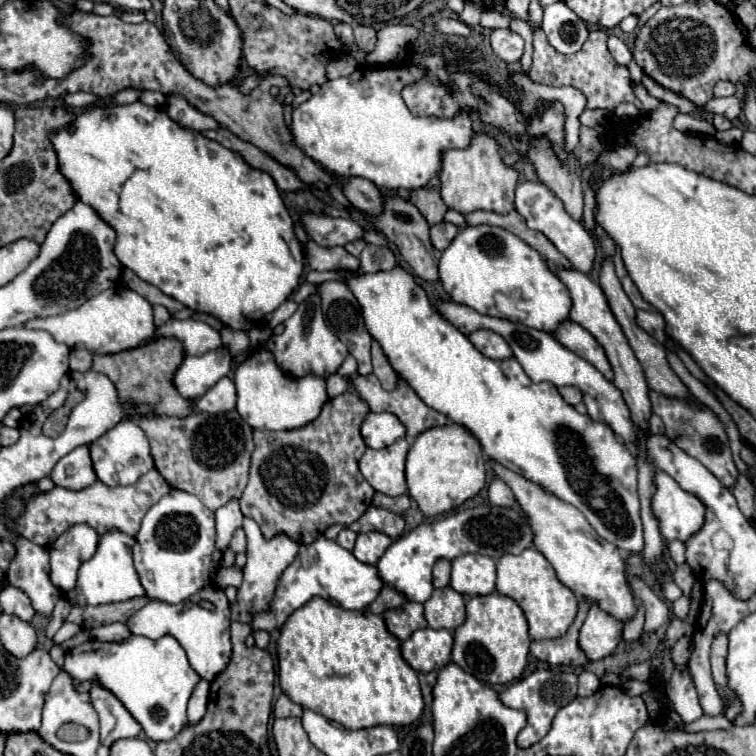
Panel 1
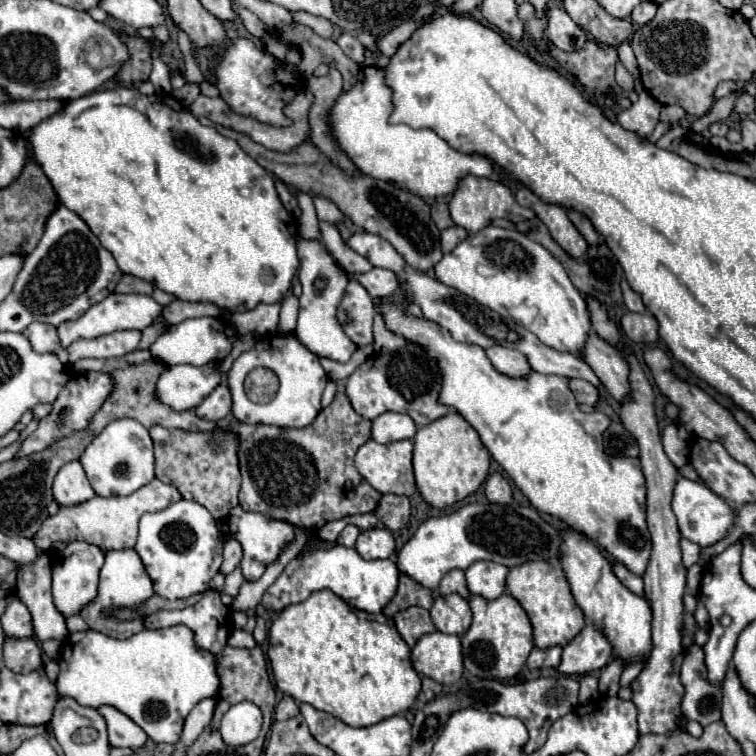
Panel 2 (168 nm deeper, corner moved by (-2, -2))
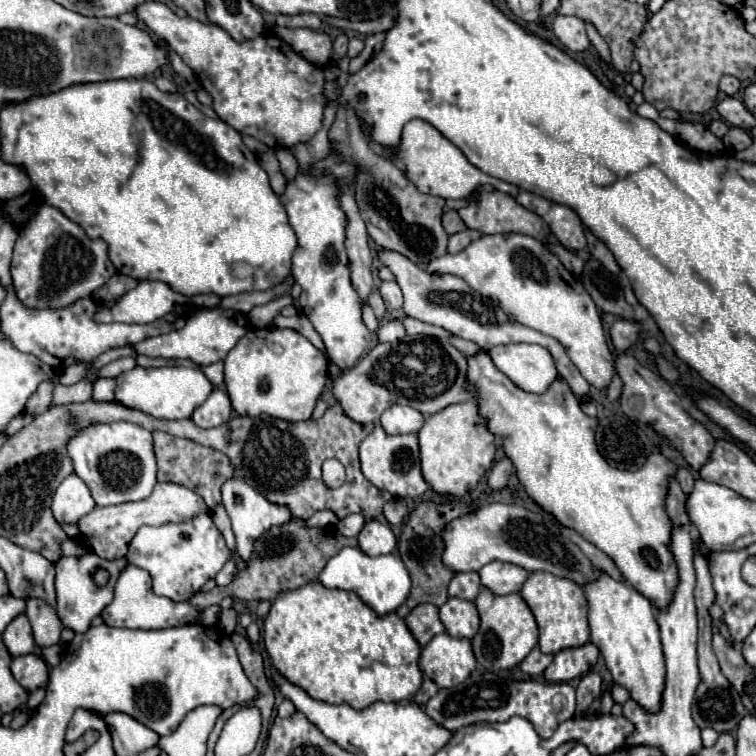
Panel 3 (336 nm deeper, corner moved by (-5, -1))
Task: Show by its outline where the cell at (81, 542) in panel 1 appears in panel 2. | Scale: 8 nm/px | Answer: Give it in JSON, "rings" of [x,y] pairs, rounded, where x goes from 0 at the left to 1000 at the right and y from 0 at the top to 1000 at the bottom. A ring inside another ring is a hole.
{"rings":[[[99,714],[81,728],[81,735],[73,738],[67,754],[70,754],[70,794],[83,815],[102,812],[128,788],[128,765],[134,749],[136,749],[136,728],[131,722]]]}

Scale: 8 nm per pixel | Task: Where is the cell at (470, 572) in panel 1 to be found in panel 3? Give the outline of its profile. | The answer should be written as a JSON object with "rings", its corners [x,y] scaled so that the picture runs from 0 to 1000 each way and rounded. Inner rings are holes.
{"rings":[[[651,742],[640,747],[635,755],[635,769],[640,776],[646,776],[656,787],[672,787],[672,784],[685,784],[698,766],[698,755],[677,747],[677,745],[664,745],[664,742]]]}

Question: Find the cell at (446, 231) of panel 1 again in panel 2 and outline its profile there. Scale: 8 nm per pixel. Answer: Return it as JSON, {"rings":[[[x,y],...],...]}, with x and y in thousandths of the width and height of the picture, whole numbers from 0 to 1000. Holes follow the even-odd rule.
{"rings":[[[597,299],[597,302],[586,304],[583,307],[583,328],[586,328],[586,333],[591,336],[594,331],[599,331],[615,315],[618,315],[618,304],[610,302],[610,299]]]}

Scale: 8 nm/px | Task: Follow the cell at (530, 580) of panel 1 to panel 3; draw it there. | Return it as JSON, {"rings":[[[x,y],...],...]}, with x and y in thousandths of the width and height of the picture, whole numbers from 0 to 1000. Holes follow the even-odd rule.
{"rings":[[[704,758],[693,771],[688,787],[704,806],[712,832],[714,848],[712,856],[717,864],[738,864],[754,856],[770,856],[780,848],[780,829],[778,829],[778,795],[772,779],[759,769],[735,763],[730,758]]]}

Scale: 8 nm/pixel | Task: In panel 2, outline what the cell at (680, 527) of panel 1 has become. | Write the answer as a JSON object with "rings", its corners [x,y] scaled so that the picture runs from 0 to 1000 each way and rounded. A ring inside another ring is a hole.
{"rings":[[[898,632],[890,648],[890,677],[896,683],[898,704],[903,712],[925,720],[925,722],[940,722],[948,714],[954,714],[962,701],[972,693],[972,675],[946,651],[940,651],[933,640],[922,640],[909,632]]]}

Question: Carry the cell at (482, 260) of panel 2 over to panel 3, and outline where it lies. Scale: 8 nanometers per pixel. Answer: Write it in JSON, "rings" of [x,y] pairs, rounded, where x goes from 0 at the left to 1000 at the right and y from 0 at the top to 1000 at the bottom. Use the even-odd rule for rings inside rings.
{"rings":[[[688,308],[638,311],[632,319],[624,319],[614,335],[571,343],[563,358],[611,366],[635,390],[656,398],[675,422],[683,422],[683,427],[735,446],[770,499],[788,515],[804,515],[815,491],[794,414],[770,374],[762,372],[741,343],[706,313]]]}

